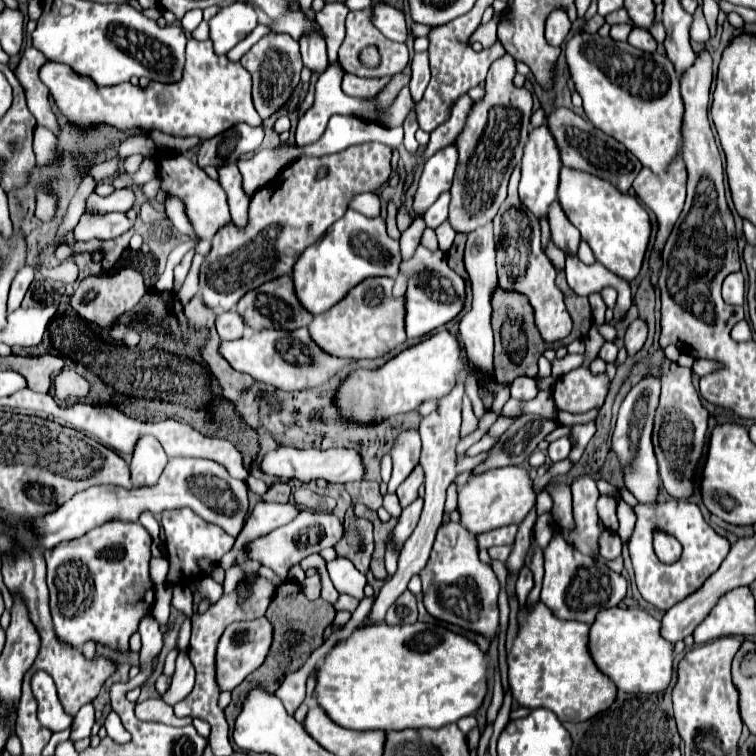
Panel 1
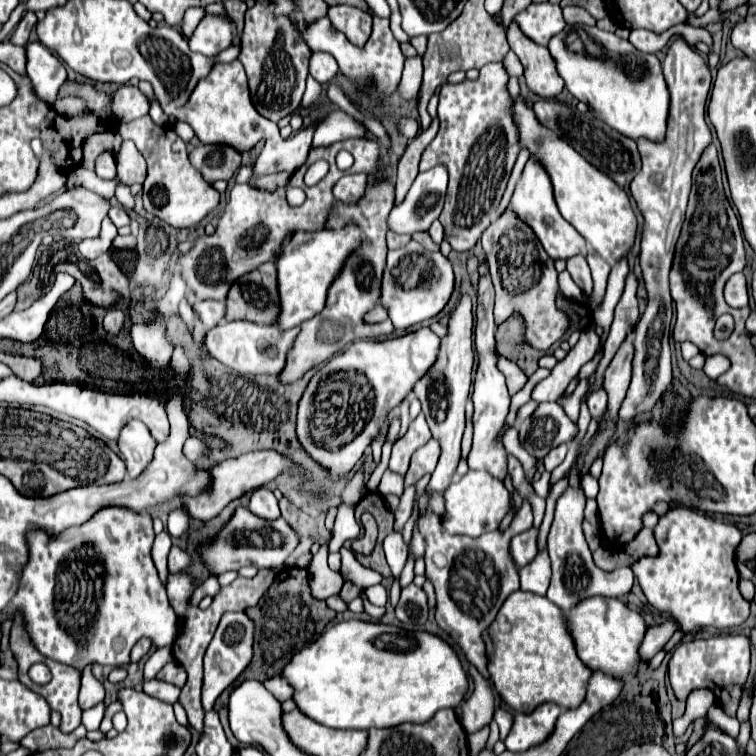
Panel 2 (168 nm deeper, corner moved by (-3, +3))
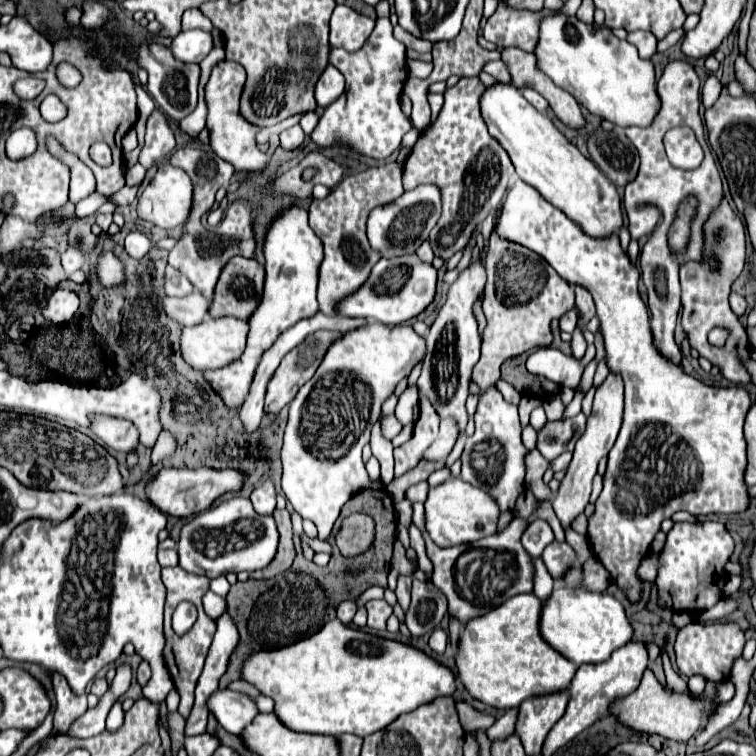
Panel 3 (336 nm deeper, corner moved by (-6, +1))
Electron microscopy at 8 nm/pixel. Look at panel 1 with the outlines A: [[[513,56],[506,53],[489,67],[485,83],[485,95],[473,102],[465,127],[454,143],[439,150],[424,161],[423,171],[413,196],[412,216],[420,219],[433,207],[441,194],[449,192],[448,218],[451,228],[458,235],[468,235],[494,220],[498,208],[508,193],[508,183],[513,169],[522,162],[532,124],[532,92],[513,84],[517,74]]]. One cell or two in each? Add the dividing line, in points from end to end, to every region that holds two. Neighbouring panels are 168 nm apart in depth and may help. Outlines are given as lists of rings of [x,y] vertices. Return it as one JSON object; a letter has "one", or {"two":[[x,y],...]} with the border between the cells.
{"A":{"two":[[454,143],[457,158],[448,191]]}}

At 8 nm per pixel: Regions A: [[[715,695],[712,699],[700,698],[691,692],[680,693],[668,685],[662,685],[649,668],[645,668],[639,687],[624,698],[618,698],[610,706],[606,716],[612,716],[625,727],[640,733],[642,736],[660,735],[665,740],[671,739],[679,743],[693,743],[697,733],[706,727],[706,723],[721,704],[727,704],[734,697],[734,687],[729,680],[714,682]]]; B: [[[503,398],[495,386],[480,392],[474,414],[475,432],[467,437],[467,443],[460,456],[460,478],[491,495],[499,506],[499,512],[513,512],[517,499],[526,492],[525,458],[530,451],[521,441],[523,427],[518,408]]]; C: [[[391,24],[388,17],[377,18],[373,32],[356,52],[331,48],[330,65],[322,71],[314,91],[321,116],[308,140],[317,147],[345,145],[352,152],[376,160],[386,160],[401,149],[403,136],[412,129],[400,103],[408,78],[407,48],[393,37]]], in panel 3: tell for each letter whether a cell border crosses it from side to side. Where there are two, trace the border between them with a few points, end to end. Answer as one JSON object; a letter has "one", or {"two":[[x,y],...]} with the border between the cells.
{"A":"one","B":"one","C":{"two":[[330,64],[342,75],[344,90],[338,98],[321,111]]}}

